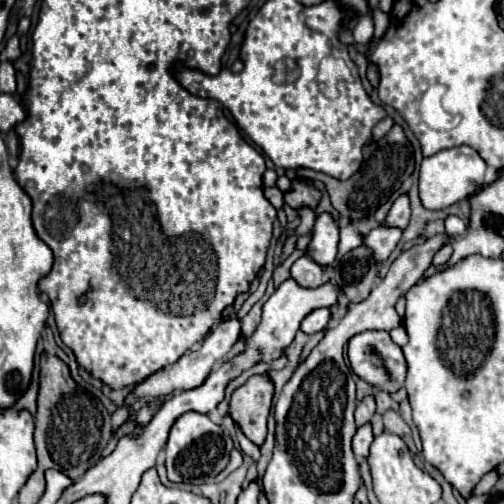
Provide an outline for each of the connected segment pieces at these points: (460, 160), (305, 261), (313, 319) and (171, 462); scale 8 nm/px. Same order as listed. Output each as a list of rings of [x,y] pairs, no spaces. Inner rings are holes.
[[[467,145],[451,147],[423,159],[421,171],[419,171],[419,197],[421,197],[423,207],[429,211],[435,211],[435,209],[445,209],[453,203],[467,199],[477,187],[483,185],[485,167],[487,165],[479,157],[479,153]]]
[[[305,251],[303,257],[299,257],[293,267],[291,267],[291,277],[297,279],[299,285],[303,287],[317,287],[323,283],[323,269],[319,263],[311,259],[311,255]]]
[[[327,307],[315,309],[315,311],[311,311],[311,313],[301,321],[301,329],[303,329],[307,335],[317,333],[317,331],[321,331],[321,329],[327,327],[329,317],[331,317],[331,311],[329,311]]]
[[[189,411],[181,415],[169,433],[167,445],[165,445],[165,467],[167,477],[173,483],[203,483],[205,477],[217,477],[225,465],[229,463],[229,451],[233,449],[231,437],[213,423],[207,415]]]

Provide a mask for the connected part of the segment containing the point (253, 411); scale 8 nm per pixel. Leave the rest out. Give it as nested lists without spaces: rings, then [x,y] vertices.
[[[269,373],[251,375],[245,385],[233,391],[229,401],[229,417],[255,443],[263,445],[267,435],[267,417],[273,399],[273,381]]]

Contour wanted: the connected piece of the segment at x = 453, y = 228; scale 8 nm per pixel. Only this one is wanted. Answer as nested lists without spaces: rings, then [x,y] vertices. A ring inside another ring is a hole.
[[[447,217],[445,219],[445,233],[447,235],[451,235],[451,237],[459,237],[459,235],[463,235],[465,233],[465,221],[463,219],[459,219],[459,217]]]

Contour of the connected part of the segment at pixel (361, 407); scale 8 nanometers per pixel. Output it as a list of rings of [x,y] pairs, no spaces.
[[[365,397],[357,405],[357,409],[355,409],[355,423],[357,423],[357,427],[361,427],[363,423],[369,423],[371,417],[373,417],[373,413],[375,413],[375,401],[373,401],[373,397]]]

